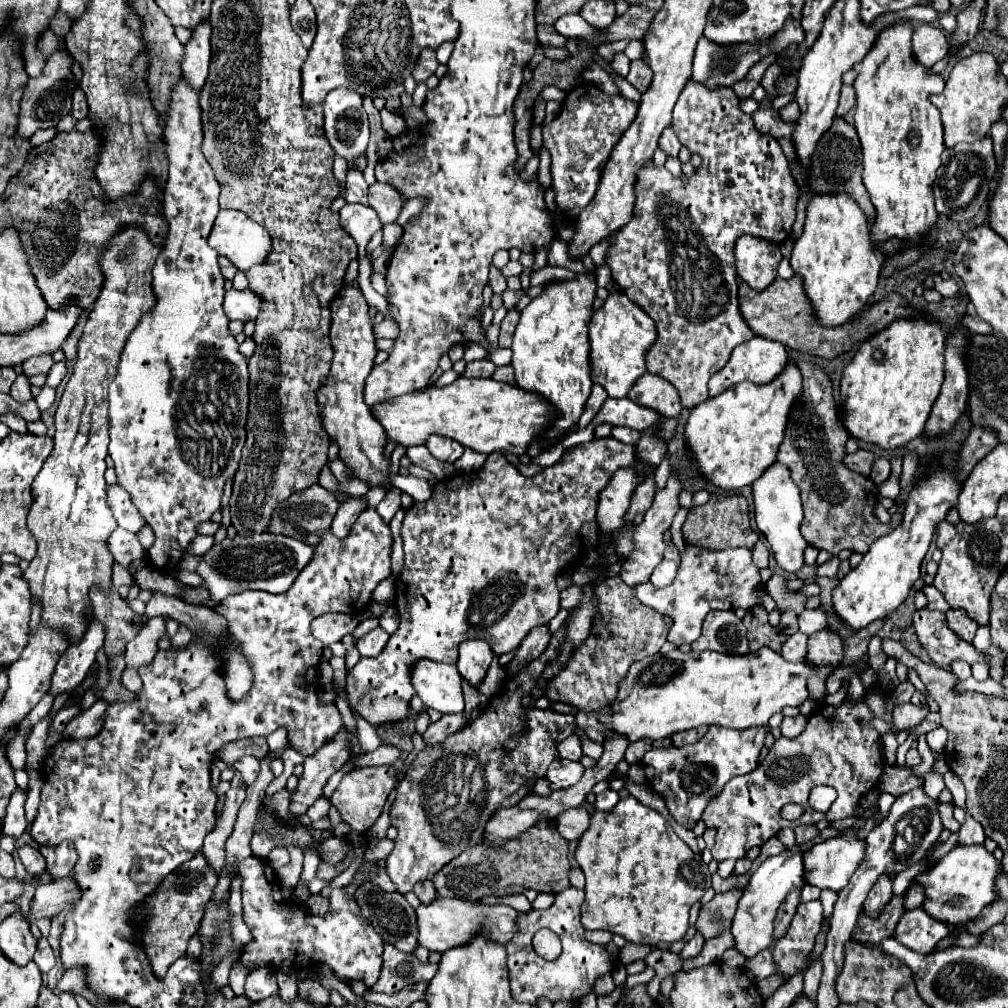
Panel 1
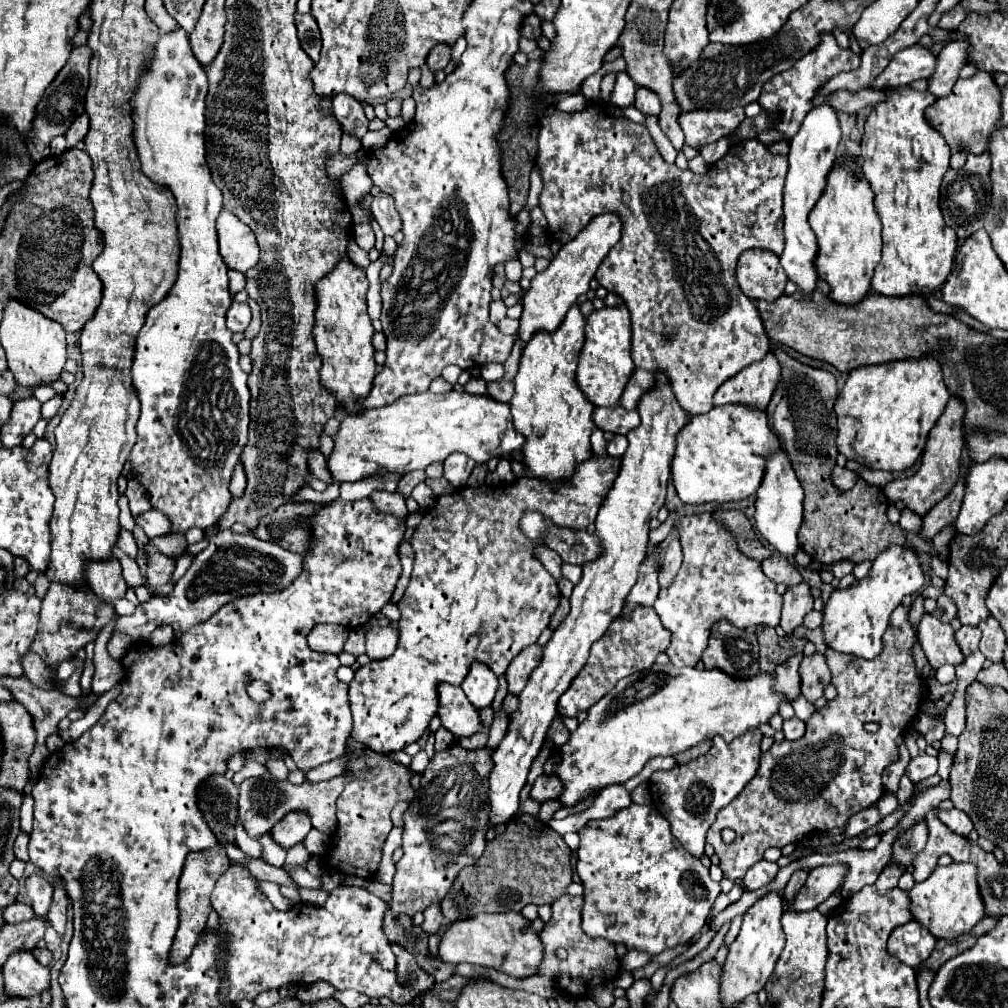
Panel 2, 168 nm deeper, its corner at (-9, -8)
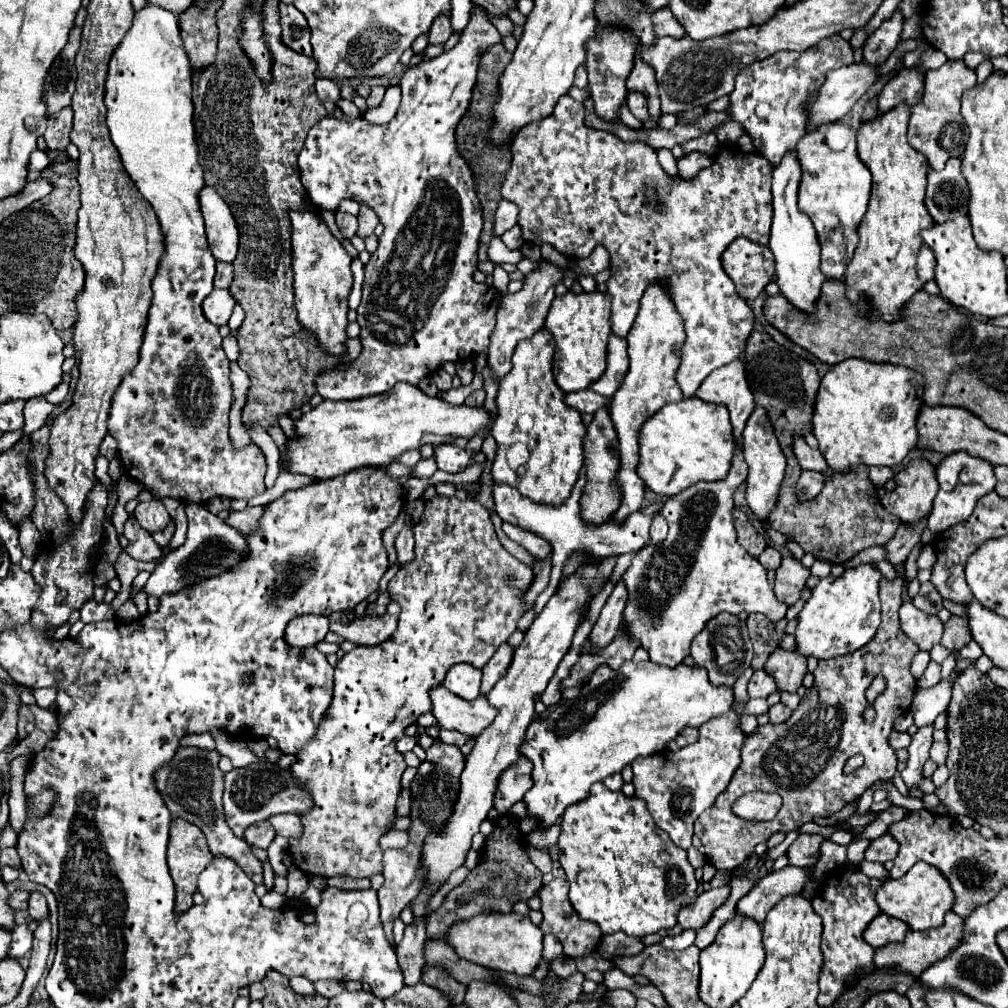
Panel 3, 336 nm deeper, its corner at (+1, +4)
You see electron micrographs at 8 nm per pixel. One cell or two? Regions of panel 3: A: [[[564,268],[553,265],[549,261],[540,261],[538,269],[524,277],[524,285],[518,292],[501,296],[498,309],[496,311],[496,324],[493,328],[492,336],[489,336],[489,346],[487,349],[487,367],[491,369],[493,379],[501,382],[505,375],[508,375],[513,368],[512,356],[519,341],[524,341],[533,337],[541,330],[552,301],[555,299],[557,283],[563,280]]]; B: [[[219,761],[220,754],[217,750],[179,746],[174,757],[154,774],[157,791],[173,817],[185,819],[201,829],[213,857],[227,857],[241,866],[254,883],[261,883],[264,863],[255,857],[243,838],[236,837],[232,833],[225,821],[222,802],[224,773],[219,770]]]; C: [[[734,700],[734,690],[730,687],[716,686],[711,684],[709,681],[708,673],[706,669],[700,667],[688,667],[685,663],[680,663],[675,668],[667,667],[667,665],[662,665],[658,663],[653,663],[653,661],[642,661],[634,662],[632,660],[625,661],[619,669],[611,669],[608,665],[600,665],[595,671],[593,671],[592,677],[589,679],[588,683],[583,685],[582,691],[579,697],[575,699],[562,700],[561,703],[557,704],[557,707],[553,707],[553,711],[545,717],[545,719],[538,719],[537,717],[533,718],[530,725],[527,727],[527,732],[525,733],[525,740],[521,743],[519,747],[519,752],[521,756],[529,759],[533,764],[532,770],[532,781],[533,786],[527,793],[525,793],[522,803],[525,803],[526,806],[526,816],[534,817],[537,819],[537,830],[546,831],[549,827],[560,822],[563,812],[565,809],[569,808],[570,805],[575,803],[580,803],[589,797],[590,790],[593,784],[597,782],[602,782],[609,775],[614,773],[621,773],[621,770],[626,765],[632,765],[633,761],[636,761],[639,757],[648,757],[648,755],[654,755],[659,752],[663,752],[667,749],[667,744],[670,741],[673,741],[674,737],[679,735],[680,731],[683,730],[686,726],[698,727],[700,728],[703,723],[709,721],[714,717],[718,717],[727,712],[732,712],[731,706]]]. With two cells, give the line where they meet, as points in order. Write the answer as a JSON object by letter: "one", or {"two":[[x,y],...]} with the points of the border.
{"A":"one","B":"one","C":"one"}

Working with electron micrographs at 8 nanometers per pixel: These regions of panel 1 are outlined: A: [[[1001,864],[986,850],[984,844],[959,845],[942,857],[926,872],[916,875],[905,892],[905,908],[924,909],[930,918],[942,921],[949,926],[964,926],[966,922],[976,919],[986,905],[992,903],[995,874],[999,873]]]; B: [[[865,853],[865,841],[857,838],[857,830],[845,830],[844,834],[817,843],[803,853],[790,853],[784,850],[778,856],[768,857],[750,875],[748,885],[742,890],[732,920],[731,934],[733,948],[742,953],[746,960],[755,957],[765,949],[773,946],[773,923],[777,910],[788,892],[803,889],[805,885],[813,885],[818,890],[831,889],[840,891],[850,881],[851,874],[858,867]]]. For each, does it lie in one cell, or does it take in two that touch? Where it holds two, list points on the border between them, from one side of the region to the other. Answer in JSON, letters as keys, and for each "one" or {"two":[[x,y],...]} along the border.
{"A":{"two":[[913,880],[923,888],[924,898],[921,906]]},"B":{"two":[[803,854],[803,878],[807,884]]}}

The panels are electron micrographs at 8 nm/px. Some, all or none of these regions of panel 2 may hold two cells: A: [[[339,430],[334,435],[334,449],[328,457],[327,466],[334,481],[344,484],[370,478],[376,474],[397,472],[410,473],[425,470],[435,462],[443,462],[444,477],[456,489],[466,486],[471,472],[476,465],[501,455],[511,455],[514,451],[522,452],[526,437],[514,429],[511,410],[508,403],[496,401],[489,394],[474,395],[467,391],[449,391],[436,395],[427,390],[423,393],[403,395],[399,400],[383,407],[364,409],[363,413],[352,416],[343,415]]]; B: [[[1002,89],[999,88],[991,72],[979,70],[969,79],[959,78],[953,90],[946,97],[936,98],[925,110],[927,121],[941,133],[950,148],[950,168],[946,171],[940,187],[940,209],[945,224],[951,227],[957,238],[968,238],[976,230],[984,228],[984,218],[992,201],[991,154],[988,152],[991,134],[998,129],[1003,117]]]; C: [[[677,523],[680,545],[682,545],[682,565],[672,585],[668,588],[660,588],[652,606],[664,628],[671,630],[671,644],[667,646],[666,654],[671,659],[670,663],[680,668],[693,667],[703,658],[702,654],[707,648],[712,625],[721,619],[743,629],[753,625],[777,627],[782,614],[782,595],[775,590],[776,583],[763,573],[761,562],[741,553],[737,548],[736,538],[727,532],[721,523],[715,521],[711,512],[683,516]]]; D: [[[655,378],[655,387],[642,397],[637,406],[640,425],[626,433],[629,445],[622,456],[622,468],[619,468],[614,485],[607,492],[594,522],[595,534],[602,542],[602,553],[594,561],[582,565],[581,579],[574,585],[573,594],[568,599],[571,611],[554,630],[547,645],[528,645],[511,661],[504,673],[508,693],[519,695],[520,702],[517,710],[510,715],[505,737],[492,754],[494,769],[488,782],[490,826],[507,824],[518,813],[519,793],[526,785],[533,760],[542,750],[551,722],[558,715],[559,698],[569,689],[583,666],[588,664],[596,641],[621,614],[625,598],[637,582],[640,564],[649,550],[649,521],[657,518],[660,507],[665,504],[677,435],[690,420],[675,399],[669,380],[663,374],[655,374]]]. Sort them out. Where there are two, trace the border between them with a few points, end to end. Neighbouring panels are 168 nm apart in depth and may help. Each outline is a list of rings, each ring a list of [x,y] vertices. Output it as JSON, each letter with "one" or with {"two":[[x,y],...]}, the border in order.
{"A":{"two":[[443,462],[449,454],[458,451],[466,454],[477,464]]},"B":{"two":[[987,151],[985,150],[979,154],[971,153],[961,167],[950,168]]},"C":"one","D":{"two":[[544,647],[542,649],[542,657],[529,674],[528,680],[519,694]]}}

